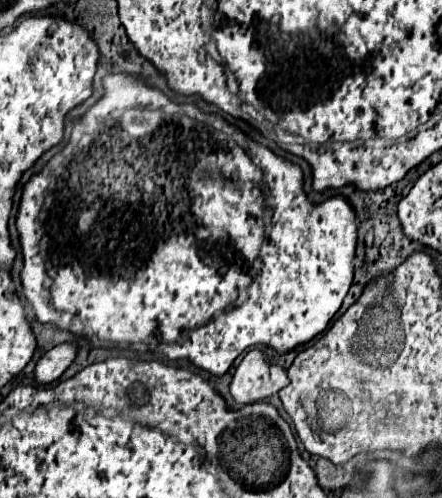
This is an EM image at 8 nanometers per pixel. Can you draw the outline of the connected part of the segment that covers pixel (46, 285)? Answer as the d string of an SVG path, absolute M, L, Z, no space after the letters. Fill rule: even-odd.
M107 75L103 79L103 85L105 85L105 95L89 109L89 113L79 123L75 123L75 129L73 129L75 135L71 137L71 141L49 161L49 165L43 169L43 173L31 177L31 181L25 185L25 191L23 191L23 199L21 199L21 207L19 207L19 215L17 215L17 229L21 233L21 251L23 251L23 259L25 259L21 279L23 279L23 293L29 299L35 317L41 323L55 323L61 329L69 329L75 335L89 339L93 347L105 347L105 345L113 345L113 343L115 345L119 345L119 343L145 343L151 349L157 347L157 353L171 359L171 361L185 359L185 361L193 363L195 367L201 367L213 375L227 373L227 369L233 365L233 361L245 349L249 349L253 345L263 345L263 349L271 347L277 353L285 353L301 343L307 343L315 335L323 333L327 329L329 321L333 319L333 315L339 311L343 297L347 295L351 281L353 281L351 261L355 257L355 245L357 245L357 221L355 221L355 211L349 205L349 201L339 195L339 197L327 199L319 207L313 207L309 203L309 199L305 197L303 171L297 165L277 157L267 147L253 141L237 128L233 128L234 137L230 138L223 133L217 133L209 125L199 123L197 121L197 107L193 107L193 119L189 119L187 115L179 115L177 113L179 107L175 107L161 91L147 87L135 75ZM127 109L149 109L149 111L159 109L165 113L165 117L163 117L159 129L155 129L153 133L143 137L143 143L141 143L141 139L133 139L129 133L125 133L129 137L129 141L127 143L123 141L121 153L115 155L115 143L113 143L111 133L115 133L115 129L119 129L121 117L107 117L107 115L113 115L113 113L119 115L119 113L125 113ZM227 139L246 143L244 144L245 149L237 143L227 141ZM261 171L263 171L265 181L261 179ZM259 253L261 253L261 267L259 267L259 275L247 287L247 301L243 305L233 305L237 301L237 277L253 275L253 269L257 267ZM63 313L69 313L69 315L61 323Z

